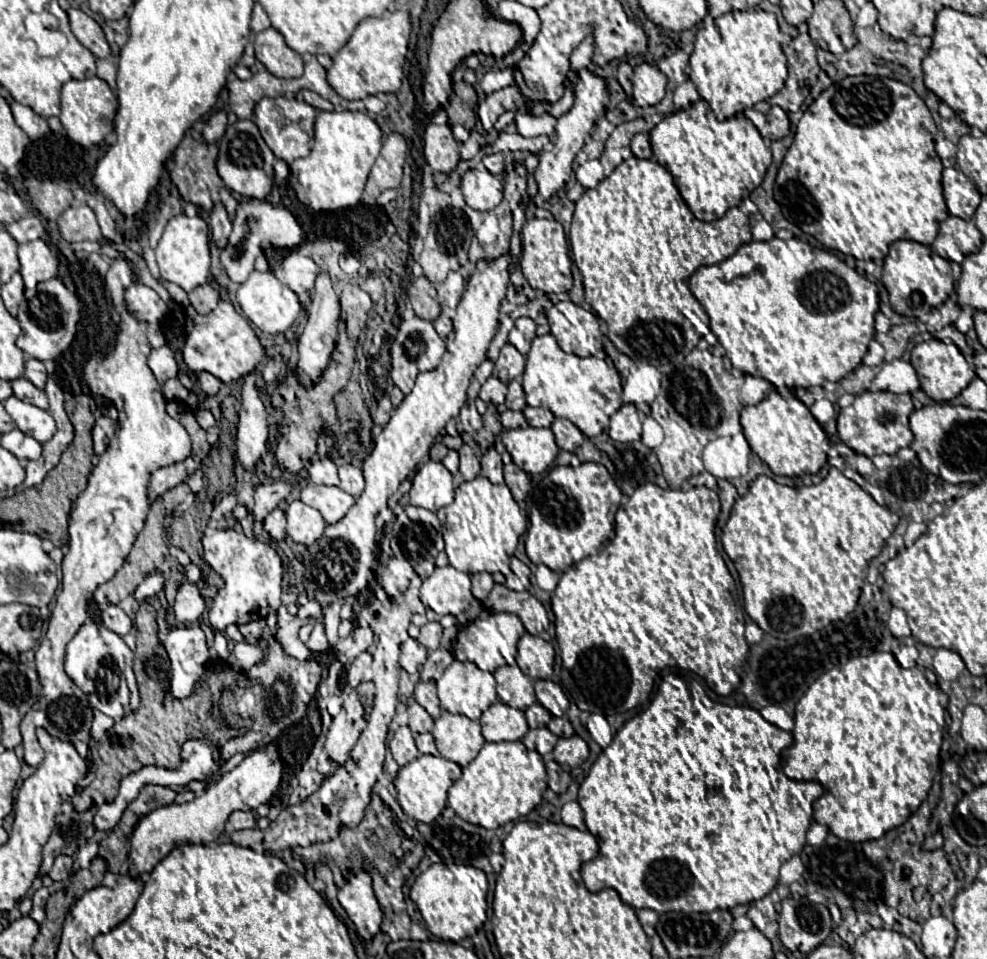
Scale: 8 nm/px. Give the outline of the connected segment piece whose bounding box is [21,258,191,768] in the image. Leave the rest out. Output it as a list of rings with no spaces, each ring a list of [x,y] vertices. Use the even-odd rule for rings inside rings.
[[[115,258],[111,262],[105,274],[105,290],[119,316],[117,330],[113,344],[105,352],[91,356],[85,364],[87,386],[93,390],[93,394],[101,394],[113,400],[115,408],[119,410],[119,426],[107,450],[97,456],[97,464],[89,476],[89,486],[75,500],[69,516],[69,552],[63,558],[63,588],[51,612],[47,634],[35,654],[37,672],[43,682],[43,698],[29,714],[25,714],[21,722],[25,764],[33,768],[37,768],[41,762],[41,746],[35,736],[39,726],[45,728],[51,736],[71,744],[89,742],[93,710],[87,702],[87,696],[63,670],[65,648],[87,618],[87,596],[91,596],[99,584],[113,578],[115,570],[123,566],[137,538],[137,532],[143,530],[143,522],[149,510],[149,476],[161,467],[183,462],[191,454],[191,438],[187,430],[165,412],[161,386],[147,366],[151,344],[147,340],[145,322],[141,322],[125,306],[123,294],[131,284],[135,284],[137,272],[137,264],[129,258]]]

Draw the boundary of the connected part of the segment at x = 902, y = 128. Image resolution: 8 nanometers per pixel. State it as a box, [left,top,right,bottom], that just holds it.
[775,76,949,260]

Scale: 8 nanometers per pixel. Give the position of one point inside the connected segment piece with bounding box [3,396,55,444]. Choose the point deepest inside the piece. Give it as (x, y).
(35, 422)

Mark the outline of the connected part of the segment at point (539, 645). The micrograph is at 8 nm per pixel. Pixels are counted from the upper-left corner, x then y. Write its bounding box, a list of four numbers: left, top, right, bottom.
[517,632,553,680]

